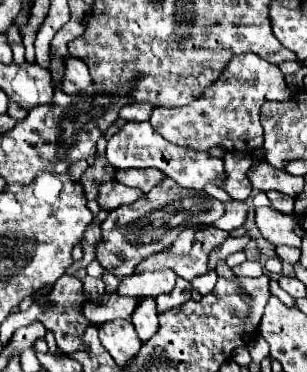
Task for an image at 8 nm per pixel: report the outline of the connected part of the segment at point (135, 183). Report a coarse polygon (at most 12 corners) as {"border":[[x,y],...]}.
{"border":[[120,169],[116,181],[148,191],[162,179],[156,169]]}

